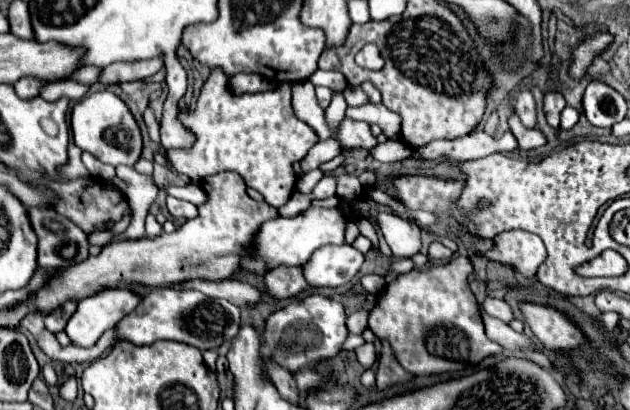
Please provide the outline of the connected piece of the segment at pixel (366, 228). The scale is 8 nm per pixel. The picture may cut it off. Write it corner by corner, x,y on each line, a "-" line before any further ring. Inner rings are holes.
358,218
358,220
356,220
356,224
358,224
358,228
360,228
360,234
364,234
366,238
372,238
374,248
378,248
378,236
376,236
376,232
374,232
372,224
370,224
366,218

